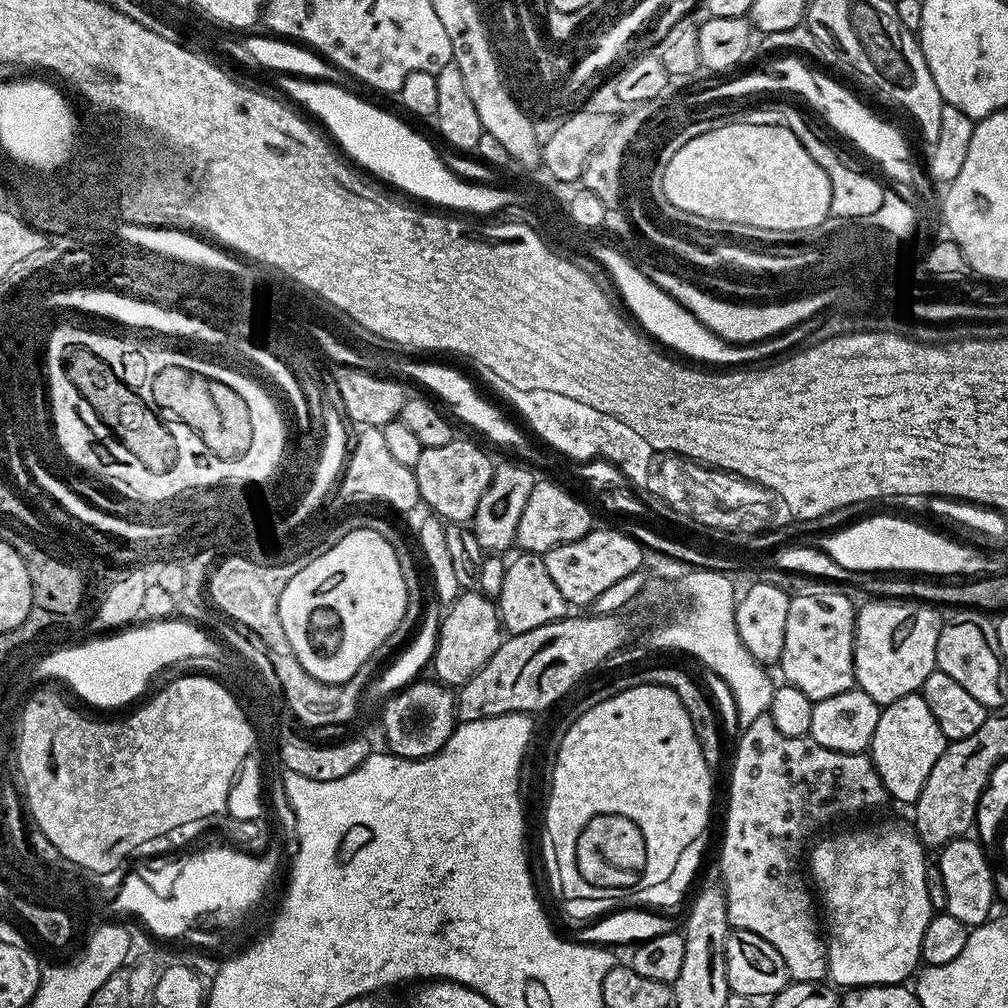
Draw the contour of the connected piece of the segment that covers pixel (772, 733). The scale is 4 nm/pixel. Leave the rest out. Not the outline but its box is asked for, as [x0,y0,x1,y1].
[720,714,890,982]

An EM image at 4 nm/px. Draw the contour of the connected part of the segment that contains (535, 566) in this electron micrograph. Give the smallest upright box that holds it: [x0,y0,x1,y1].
[498,552,570,636]

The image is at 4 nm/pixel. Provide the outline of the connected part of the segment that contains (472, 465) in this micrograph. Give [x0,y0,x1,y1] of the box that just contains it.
[414,438,494,524]

